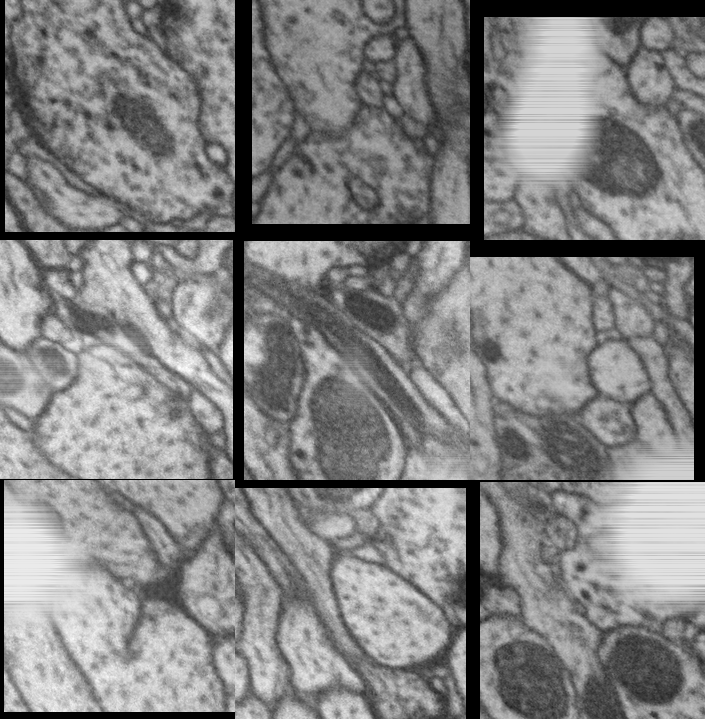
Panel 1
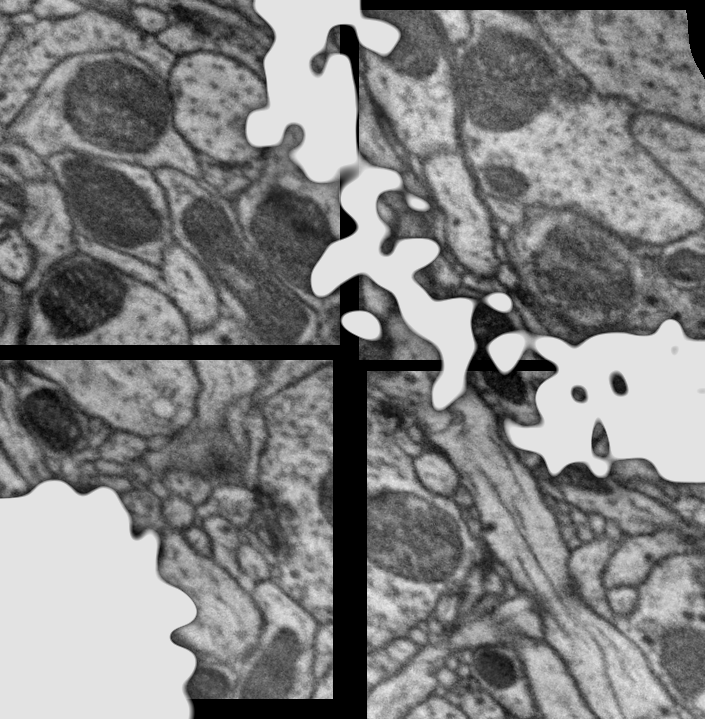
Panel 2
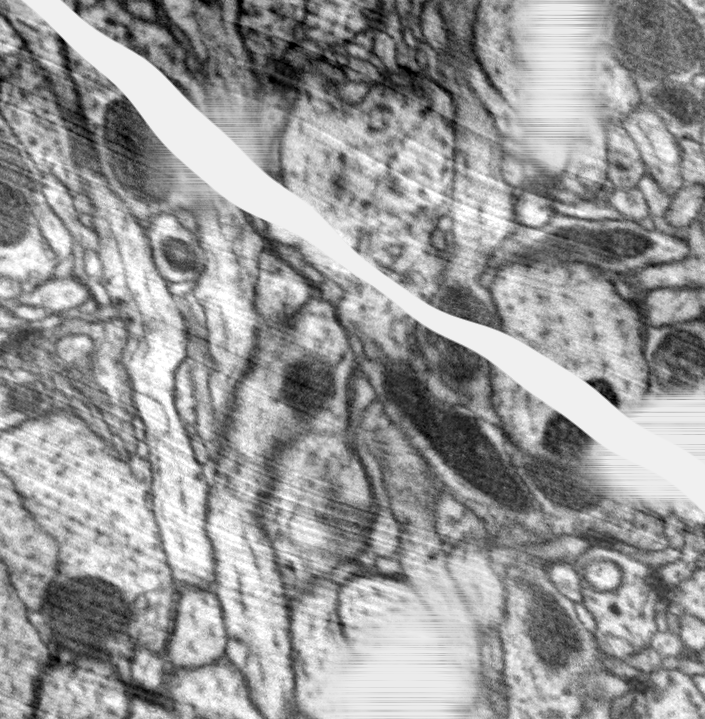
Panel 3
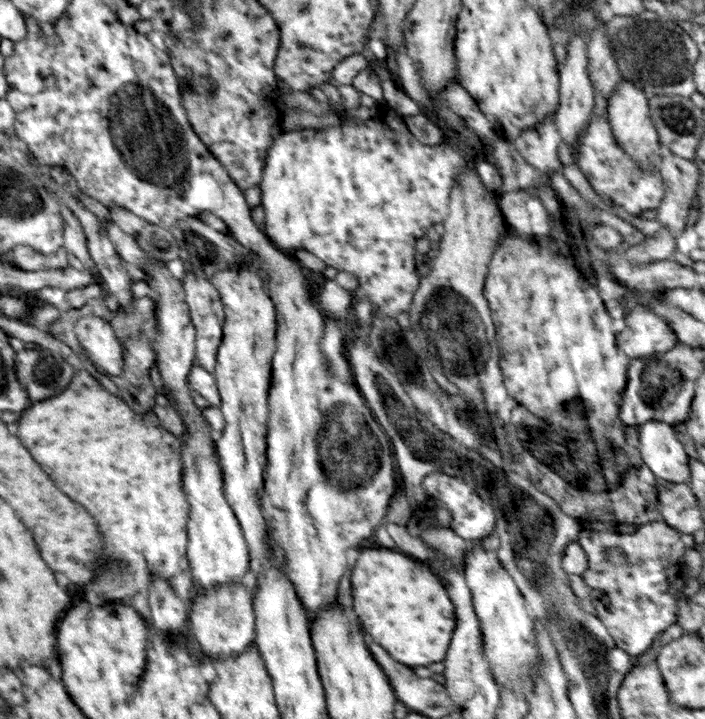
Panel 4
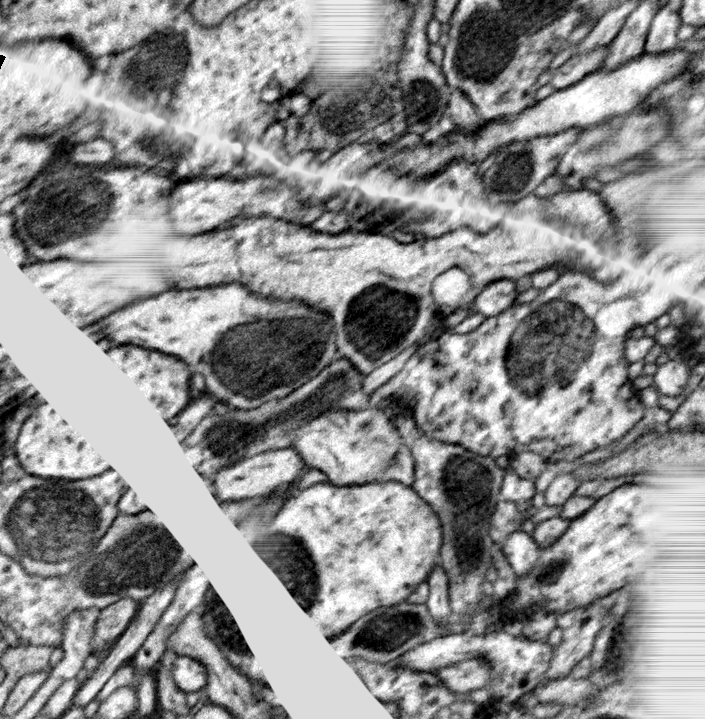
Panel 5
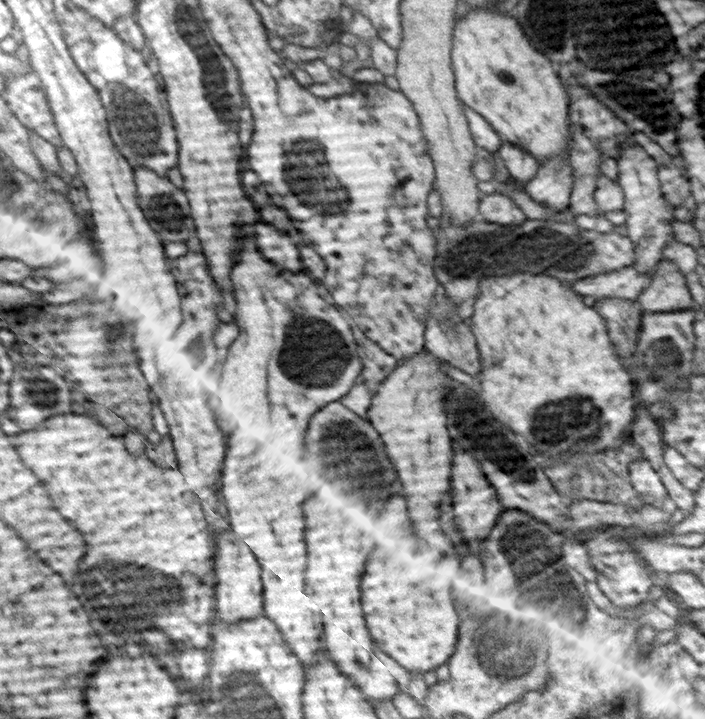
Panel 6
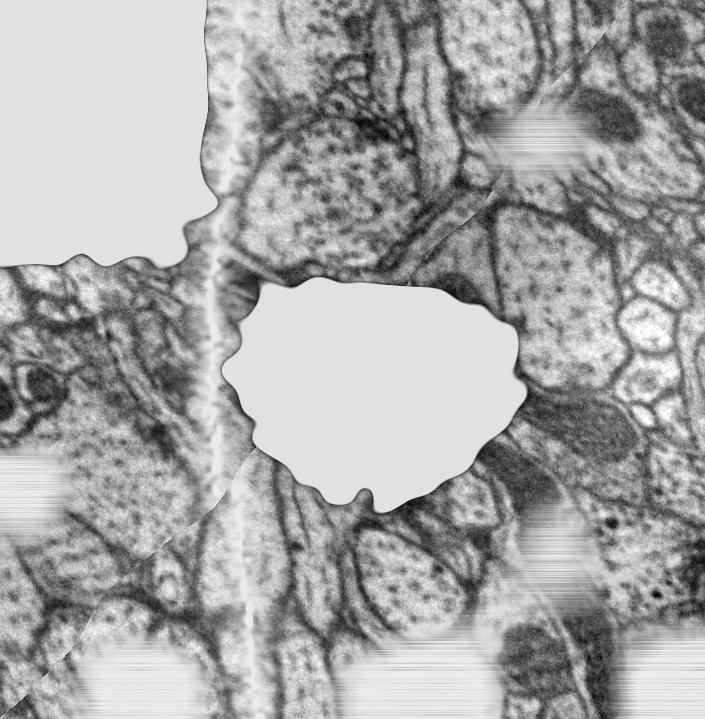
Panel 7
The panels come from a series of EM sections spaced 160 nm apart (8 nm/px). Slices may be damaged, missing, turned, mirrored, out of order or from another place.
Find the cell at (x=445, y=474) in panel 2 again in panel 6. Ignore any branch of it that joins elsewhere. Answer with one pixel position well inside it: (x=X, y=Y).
(x=275, y=246)

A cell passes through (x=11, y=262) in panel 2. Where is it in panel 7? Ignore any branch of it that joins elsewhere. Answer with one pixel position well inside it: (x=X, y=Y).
(x=670, y=410)

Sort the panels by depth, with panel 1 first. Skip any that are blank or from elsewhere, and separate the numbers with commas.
1, 7, 4, 3, 6, 5, 2

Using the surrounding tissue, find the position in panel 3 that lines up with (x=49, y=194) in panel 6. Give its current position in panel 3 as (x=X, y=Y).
(x=53, y=224)

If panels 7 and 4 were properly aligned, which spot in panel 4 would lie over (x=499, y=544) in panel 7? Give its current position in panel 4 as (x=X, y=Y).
(x=490, y=564)

